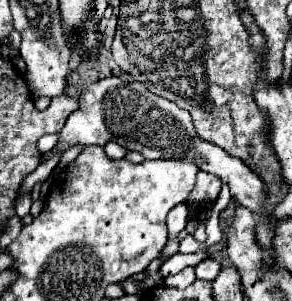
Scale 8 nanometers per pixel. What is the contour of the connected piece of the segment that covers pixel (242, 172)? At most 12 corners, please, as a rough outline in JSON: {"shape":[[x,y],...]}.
{"shape":[[98,80],[56,152],[116,142],[184,160],[264,212],[262,180],[140,82]]}

